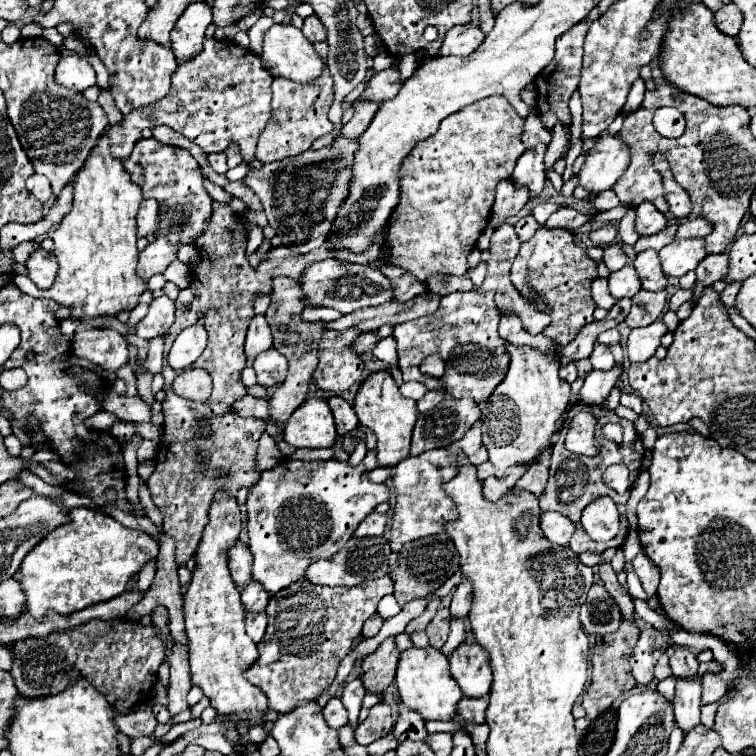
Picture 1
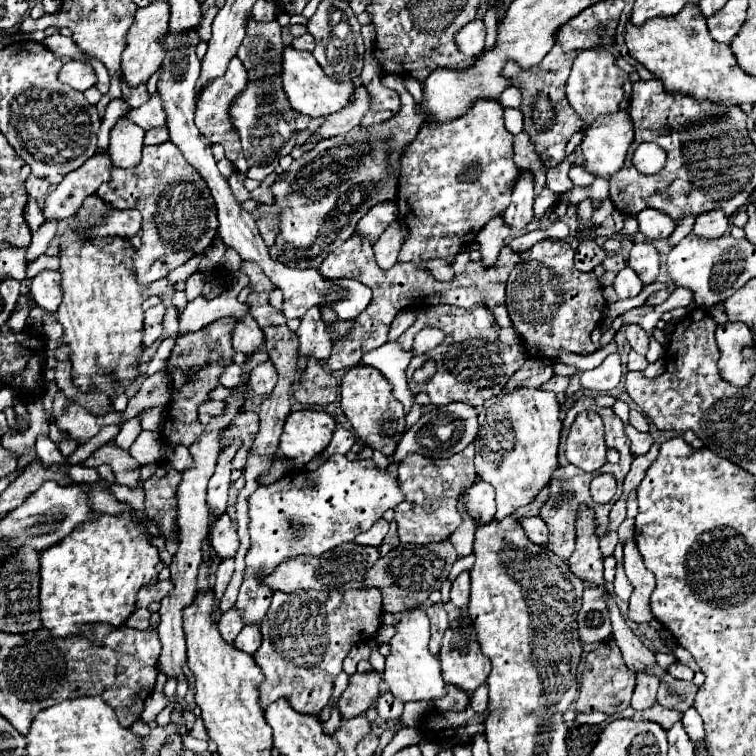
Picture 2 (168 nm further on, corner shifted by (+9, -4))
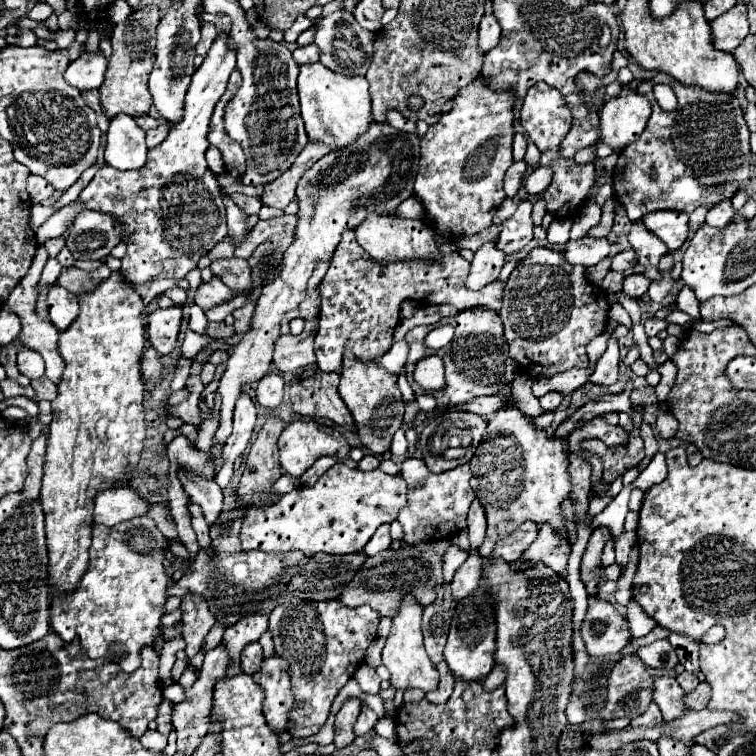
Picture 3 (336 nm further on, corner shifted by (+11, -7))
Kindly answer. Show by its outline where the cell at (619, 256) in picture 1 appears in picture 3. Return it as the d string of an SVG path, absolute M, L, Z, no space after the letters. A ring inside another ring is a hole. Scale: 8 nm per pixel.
M629 246L629 248L625 248L623 252L619 252L619 254L615 254L613 256L613 260L611 260L611 270L615 270L615 272L625 272L625 270L629 270L629 268L633 268L637 264L637 254L635 254L635 250Z

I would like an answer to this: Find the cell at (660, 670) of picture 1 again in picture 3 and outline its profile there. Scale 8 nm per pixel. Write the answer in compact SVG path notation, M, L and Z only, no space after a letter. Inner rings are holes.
M701 682L693 694L685 694L685 704L691 710L705 708L709 704L709 700L711 700L711 686L707 682Z

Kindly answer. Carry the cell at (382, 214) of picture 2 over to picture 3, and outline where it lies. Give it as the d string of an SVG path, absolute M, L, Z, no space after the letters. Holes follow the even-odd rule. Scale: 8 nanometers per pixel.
M415 196L407 198L407 200L395 210L395 214L397 214L397 216L403 216L403 218L421 218L423 212L425 212L425 210L423 210L421 202L419 202Z

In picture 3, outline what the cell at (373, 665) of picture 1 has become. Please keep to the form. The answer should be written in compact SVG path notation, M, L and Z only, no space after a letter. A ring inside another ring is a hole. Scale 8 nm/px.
M347 700L347 702L343 704L343 708L337 712L335 724L333 724L337 750L343 750L343 748L347 748L347 746L353 744L353 740L355 740L353 724L355 724L359 712L361 712L361 706L363 706L361 700Z

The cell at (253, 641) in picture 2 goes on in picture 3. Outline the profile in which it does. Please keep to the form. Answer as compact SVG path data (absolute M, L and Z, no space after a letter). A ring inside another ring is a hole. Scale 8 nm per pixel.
M253 642L249 644L243 652L241 652L241 666L243 666L243 672L253 676L259 672L261 668L261 662L263 662L263 650L261 650L261 644L259 642Z

